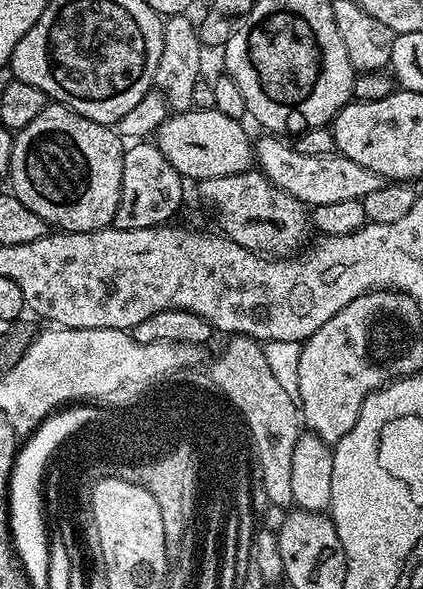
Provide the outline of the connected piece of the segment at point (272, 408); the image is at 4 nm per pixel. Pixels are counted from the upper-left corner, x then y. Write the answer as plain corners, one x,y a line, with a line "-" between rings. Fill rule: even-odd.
234,335
224,341
225,348
214,357
209,367
209,375
214,383
212,386
233,402
251,440
252,454
257,454
255,467
261,470
261,487
266,497
277,507
292,508
291,453
295,453
295,441
303,434
298,400
289,395
287,389
279,385
275,373
271,373
264,346
258,340
246,335

